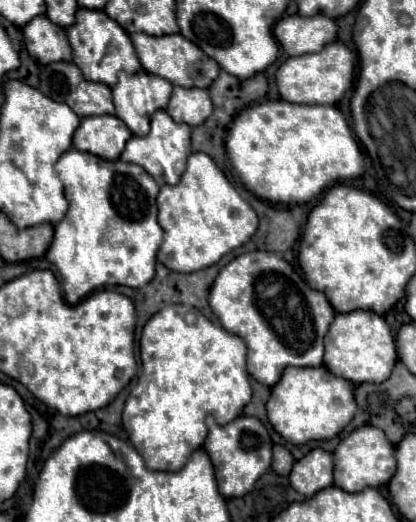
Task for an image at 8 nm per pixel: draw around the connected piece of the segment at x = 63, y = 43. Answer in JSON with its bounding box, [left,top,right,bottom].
[23,16,71,64]

